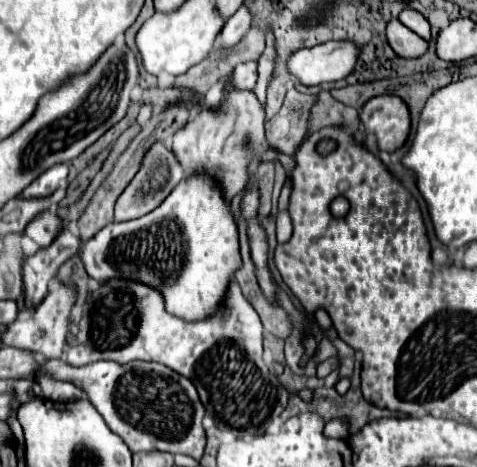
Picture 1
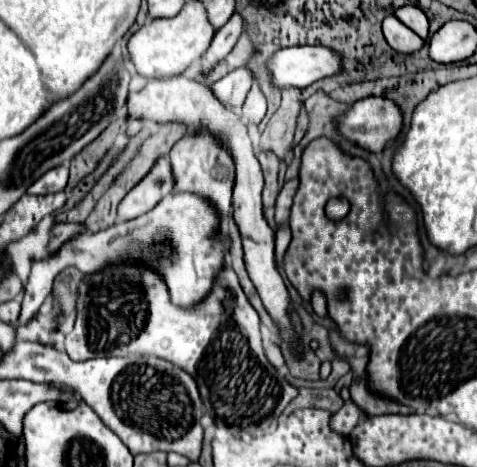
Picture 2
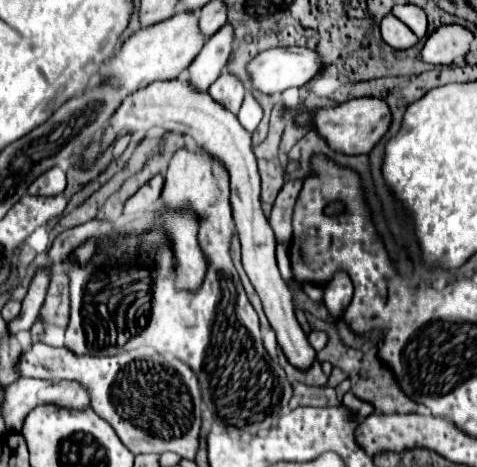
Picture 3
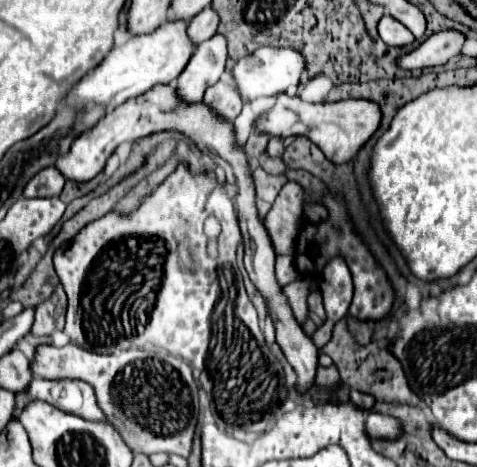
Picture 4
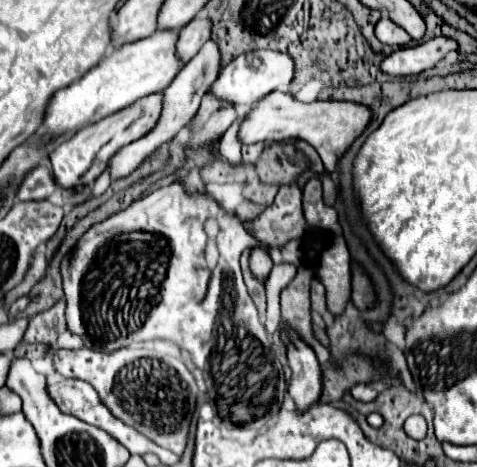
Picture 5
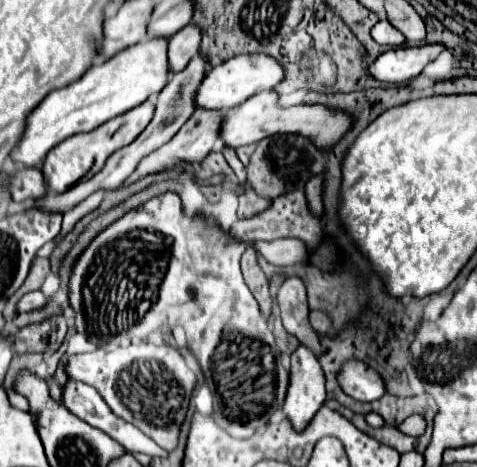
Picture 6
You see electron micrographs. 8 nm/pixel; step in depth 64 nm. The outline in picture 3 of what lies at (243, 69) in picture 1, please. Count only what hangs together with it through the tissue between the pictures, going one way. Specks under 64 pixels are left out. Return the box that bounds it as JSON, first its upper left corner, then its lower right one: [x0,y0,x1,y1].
[208,74,244,114]

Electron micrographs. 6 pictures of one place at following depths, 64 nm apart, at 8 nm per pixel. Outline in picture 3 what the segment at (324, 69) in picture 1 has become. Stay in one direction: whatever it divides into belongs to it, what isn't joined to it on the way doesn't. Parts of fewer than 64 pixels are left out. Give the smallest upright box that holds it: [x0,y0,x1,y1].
[246,48,320,94]

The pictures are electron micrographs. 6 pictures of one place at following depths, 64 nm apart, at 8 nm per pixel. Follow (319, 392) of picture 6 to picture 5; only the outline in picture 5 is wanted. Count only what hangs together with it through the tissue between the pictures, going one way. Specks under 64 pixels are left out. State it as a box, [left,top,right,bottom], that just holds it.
[280,324,322,412]

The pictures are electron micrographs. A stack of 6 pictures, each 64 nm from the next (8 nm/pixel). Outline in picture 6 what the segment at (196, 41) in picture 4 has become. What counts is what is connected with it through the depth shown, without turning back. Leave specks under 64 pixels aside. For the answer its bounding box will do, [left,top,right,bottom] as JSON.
[168,24,200,74]

